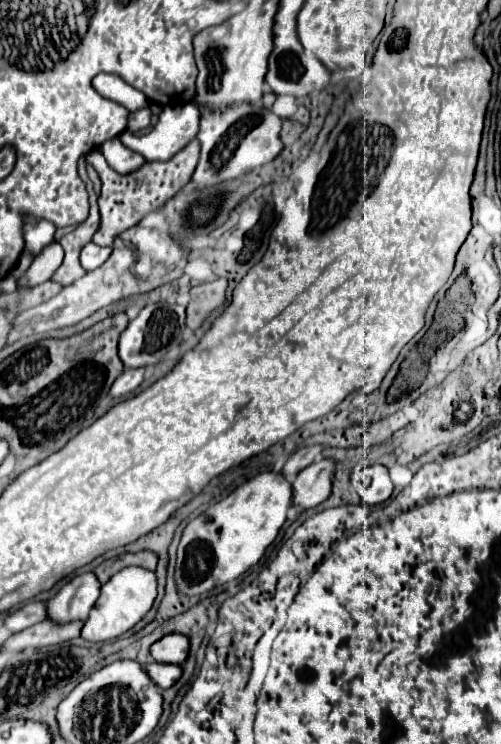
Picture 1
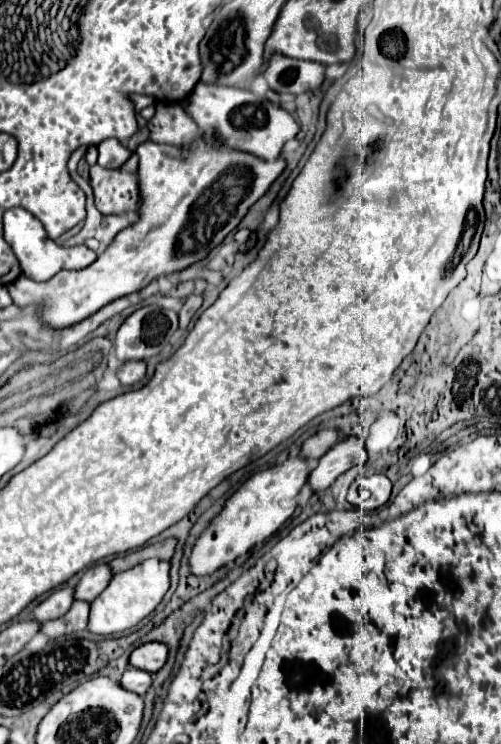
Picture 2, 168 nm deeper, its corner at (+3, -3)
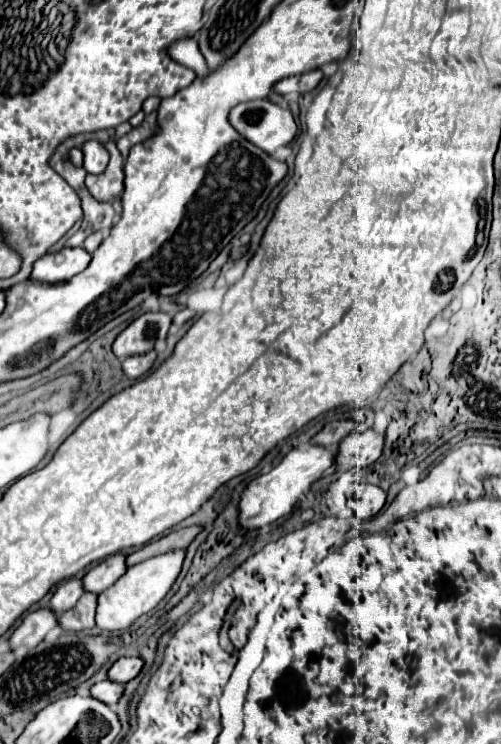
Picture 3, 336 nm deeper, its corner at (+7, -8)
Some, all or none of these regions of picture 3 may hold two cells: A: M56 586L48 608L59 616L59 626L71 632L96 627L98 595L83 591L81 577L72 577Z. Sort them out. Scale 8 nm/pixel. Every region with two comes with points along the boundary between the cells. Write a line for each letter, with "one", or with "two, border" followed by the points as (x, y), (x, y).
A: two, border (84, 592), (73, 606), (58, 615)

